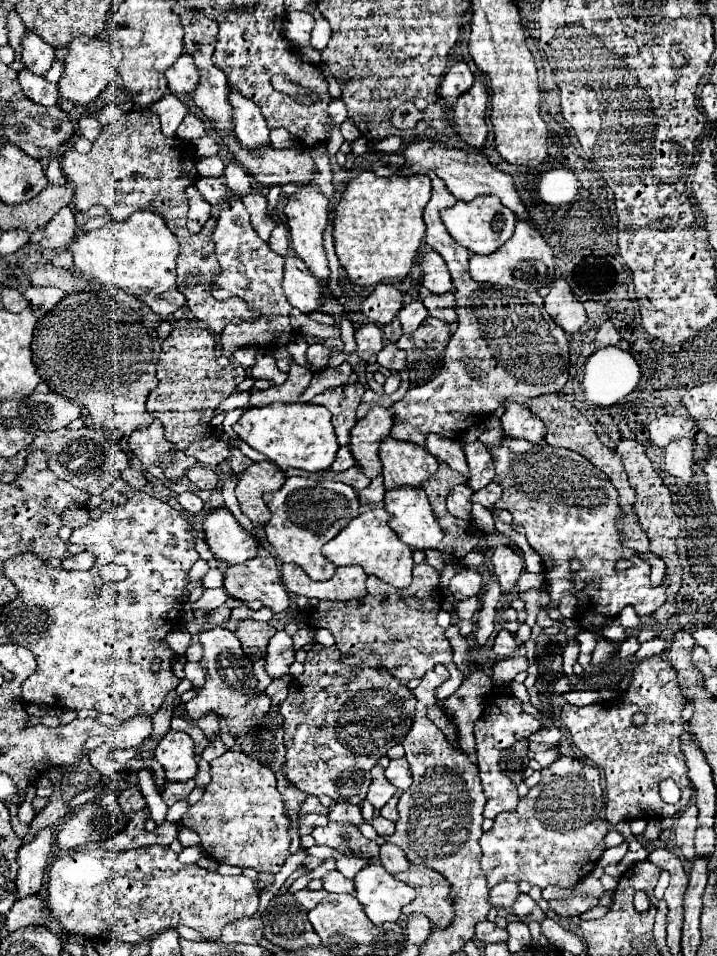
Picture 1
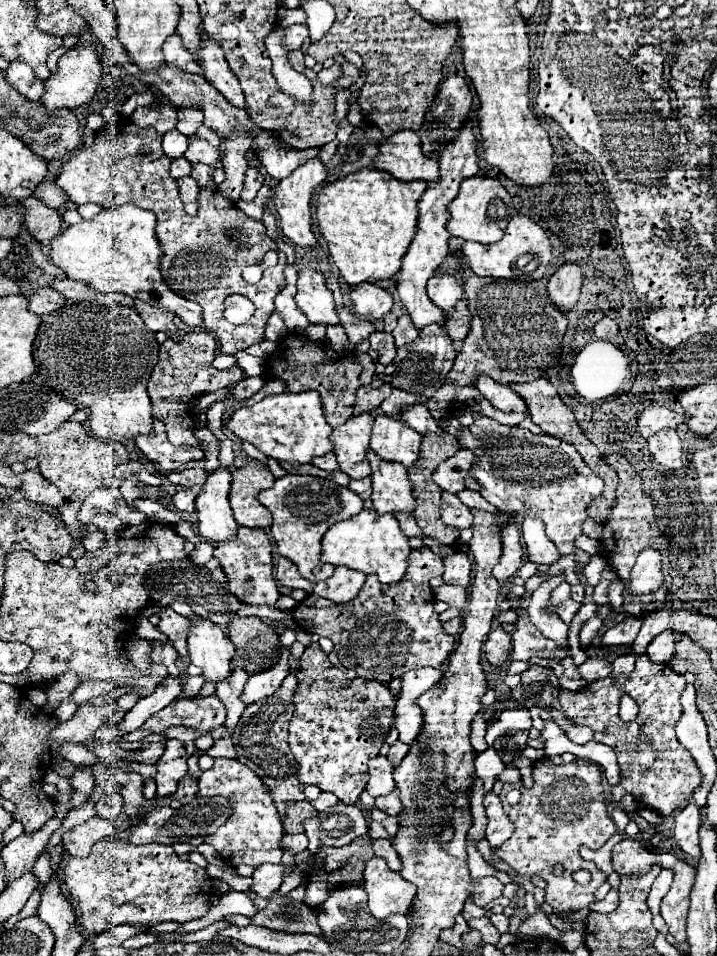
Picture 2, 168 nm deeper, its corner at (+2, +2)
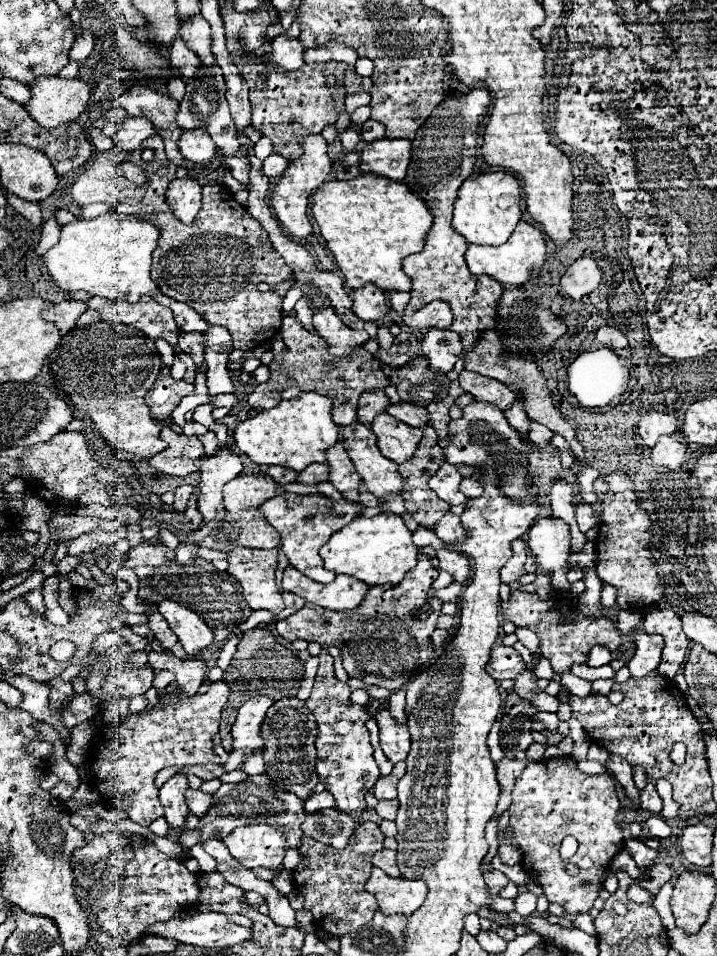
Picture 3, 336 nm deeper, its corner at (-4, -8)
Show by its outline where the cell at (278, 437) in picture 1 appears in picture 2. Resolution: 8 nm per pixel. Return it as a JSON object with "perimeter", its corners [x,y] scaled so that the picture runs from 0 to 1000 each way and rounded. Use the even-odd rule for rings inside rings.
{"perimeter":[[[438,408],[418,412],[396,410],[388,414],[374,414],[351,427],[335,427],[324,433],[318,450],[343,462],[351,462],[363,473],[391,483],[432,485],[435,479],[452,477],[463,471],[463,448],[452,437],[446,412]]]}

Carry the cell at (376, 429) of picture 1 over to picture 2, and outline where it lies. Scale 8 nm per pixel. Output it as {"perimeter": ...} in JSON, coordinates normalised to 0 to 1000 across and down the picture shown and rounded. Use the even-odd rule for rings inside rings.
{"perimeter":[[[505,431],[499,435],[485,437],[474,448],[463,452],[469,481],[474,492],[488,500],[510,500],[516,498],[516,483],[510,473],[516,471],[516,450],[522,435],[516,431]]]}

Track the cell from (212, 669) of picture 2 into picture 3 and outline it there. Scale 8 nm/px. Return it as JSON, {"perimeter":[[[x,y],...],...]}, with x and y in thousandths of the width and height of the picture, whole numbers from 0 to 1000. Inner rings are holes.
{"perimeter":[[[226,628],[220,632],[223,642],[229,644],[229,649],[234,651],[237,659],[248,665],[248,669],[254,672],[259,684],[273,686],[273,684],[285,684],[287,678],[296,674],[296,659],[287,655],[287,651],[268,640],[259,634],[251,634],[243,628]]]}

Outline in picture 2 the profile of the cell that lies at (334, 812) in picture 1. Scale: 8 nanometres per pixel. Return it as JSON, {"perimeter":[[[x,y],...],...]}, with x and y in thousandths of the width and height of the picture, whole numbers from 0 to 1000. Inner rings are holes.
{"perimeter":[[[449,828],[441,837],[435,837],[435,843],[438,843],[444,849],[452,849],[452,847],[469,843],[471,839],[474,839],[474,837],[471,837],[466,831],[460,831],[460,828]]]}

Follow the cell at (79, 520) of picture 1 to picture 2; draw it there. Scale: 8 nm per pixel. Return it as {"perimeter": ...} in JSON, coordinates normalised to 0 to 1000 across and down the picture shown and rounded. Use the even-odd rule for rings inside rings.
{"perimeter":[[[36,492],[31,496],[25,496],[28,506],[33,508],[33,517],[39,523],[70,529],[70,531],[84,531],[86,527],[92,527],[95,523],[53,494],[53,492]]]}

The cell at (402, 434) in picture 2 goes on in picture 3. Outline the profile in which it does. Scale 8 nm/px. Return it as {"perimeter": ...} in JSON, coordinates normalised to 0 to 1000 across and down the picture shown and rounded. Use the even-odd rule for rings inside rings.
{"perimeter":[[[533,431],[519,439],[519,450],[527,456],[530,473],[552,485],[566,483],[580,473],[589,458],[589,448],[572,448],[569,444],[550,439],[541,431]]]}

